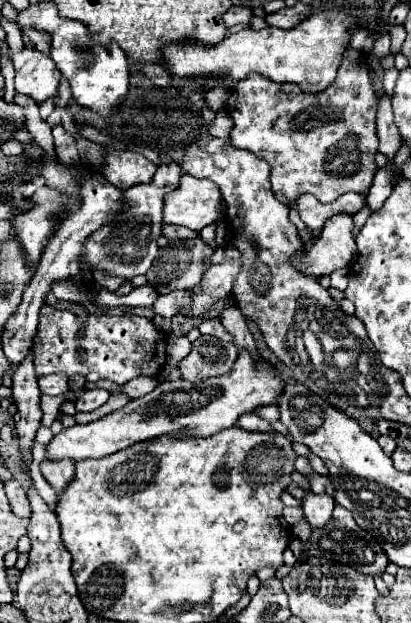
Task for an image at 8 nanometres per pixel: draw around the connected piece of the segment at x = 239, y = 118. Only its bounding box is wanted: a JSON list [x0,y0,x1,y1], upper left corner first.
[227,50,379,204]

